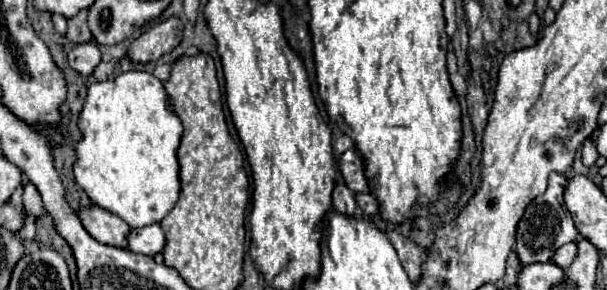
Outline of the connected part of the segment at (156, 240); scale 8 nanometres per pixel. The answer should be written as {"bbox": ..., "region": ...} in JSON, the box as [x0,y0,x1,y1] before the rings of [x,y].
{"bbox":[129,224,165,256],"region":[[[159,224],[131,230],[131,234],[129,234],[129,250],[131,252],[155,256],[155,254],[163,252],[163,248],[165,248],[165,232],[161,230]]]}

